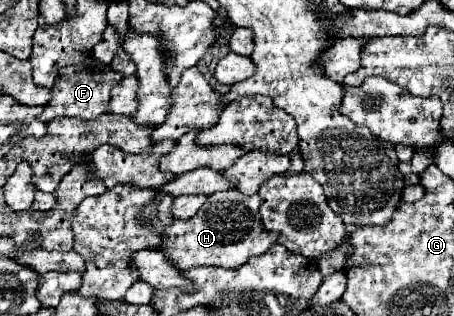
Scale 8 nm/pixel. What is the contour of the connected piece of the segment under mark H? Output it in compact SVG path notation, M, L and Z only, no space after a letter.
M236 188L214 192L202 204L198 214L192 220L174 220L162 232L162 244L158 248L164 256L182 270L194 266L222 266L222 268L238 268L248 258L264 254L272 244L276 244L278 234L266 232L258 214L260 196L246 196Z

